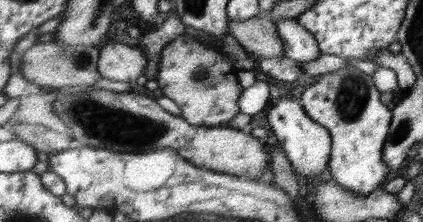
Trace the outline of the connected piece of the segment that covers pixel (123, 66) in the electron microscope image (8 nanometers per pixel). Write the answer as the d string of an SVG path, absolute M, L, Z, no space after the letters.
M115 42L99 50L97 69L105 79L136 82L144 75L146 60L148 56L142 47Z

